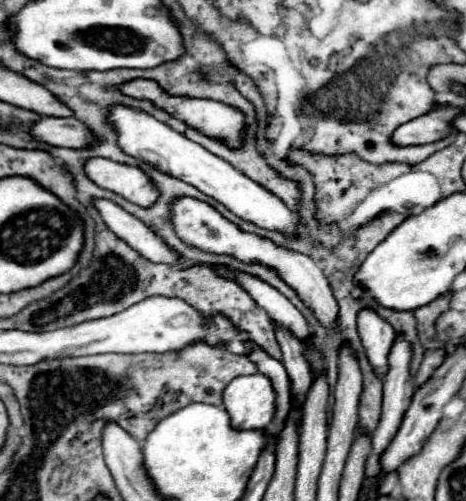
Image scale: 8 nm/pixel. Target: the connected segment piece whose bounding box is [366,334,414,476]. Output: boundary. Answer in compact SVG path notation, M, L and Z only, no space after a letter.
M398 334L396 336L396 346L392 346L392 354L388 356L388 374L384 374L384 404L382 404L382 418L378 428L372 434L372 452L368 456L366 462L366 476L376 476L380 474L380 464L378 458L384 452L384 448L390 444L392 436L396 434L402 416L406 412L406 408L410 406L410 398L414 394L414 384L412 384L412 374L410 374L410 362L412 362L412 346L408 346L408 342L404 342L404 336Z

